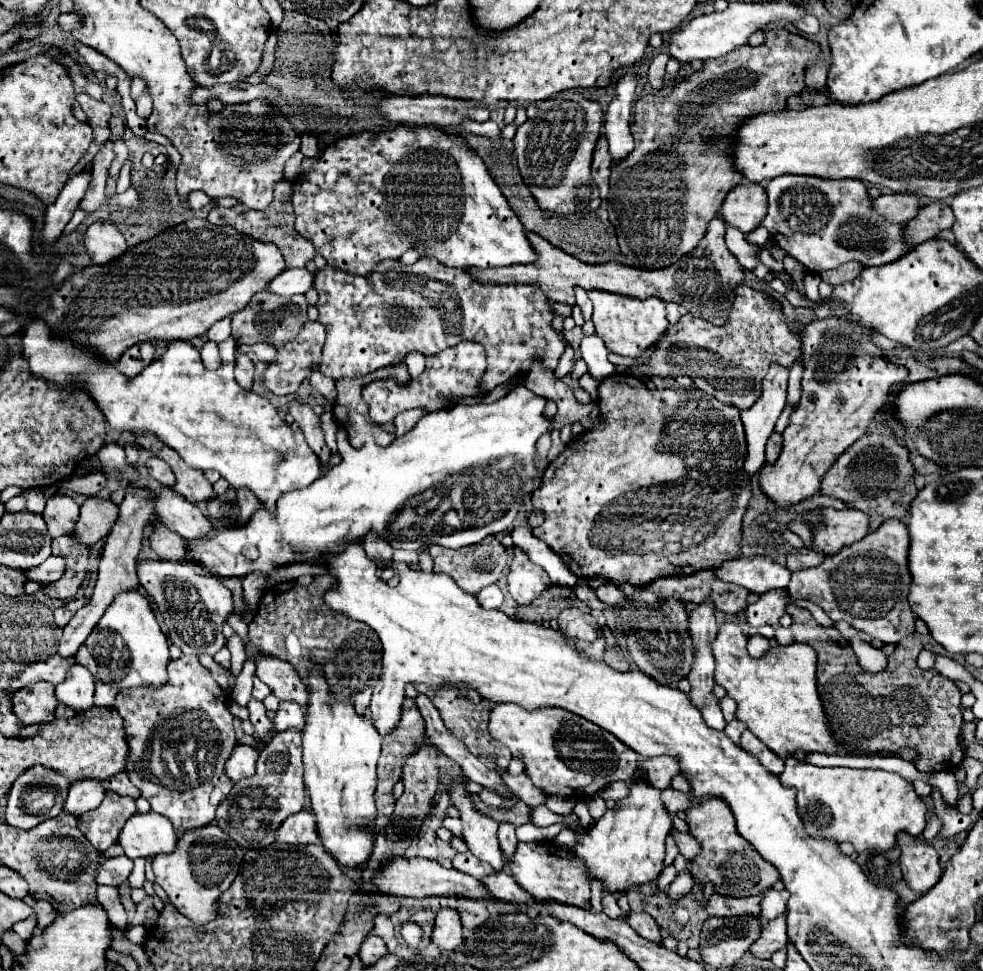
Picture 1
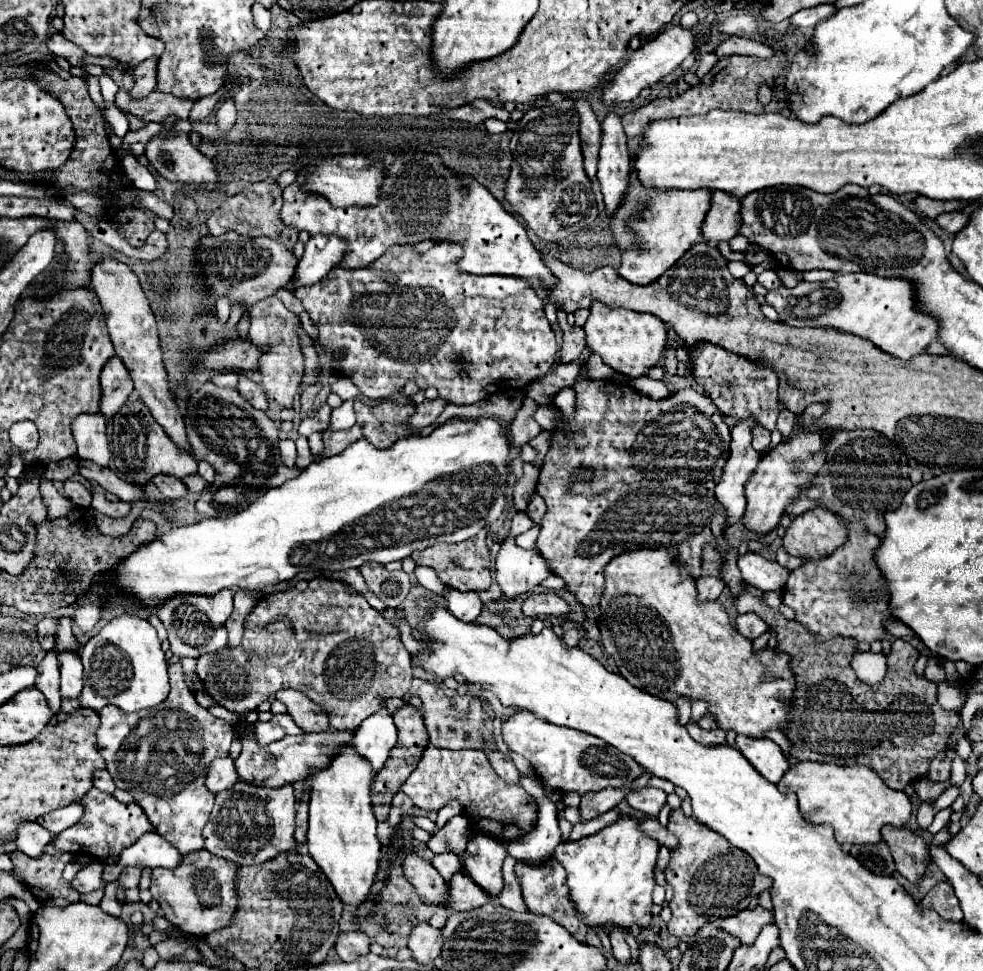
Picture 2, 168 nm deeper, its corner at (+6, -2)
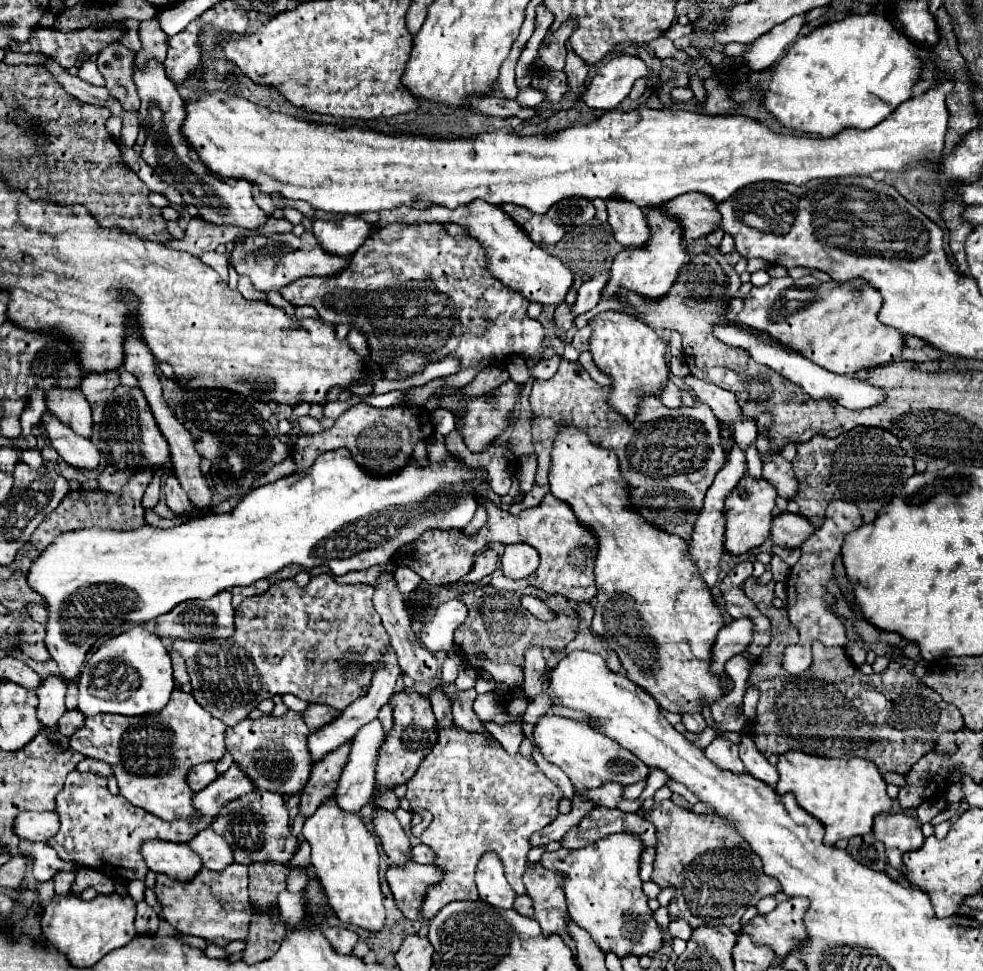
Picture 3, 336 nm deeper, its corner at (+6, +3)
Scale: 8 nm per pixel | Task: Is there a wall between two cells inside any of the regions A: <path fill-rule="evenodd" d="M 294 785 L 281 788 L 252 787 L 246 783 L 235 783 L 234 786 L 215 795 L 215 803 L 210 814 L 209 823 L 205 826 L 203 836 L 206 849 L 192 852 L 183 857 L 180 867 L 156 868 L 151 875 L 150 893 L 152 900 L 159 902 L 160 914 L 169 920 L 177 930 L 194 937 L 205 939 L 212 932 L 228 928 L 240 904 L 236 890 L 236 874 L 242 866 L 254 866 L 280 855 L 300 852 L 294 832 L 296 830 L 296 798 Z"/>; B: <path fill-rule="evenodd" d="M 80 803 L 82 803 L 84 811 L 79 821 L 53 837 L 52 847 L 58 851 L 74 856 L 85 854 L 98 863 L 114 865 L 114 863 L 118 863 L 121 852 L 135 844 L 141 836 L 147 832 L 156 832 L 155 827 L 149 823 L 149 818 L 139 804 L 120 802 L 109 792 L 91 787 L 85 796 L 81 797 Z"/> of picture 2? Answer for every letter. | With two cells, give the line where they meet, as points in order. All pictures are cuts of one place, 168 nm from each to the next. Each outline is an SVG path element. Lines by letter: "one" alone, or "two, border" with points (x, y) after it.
A: two, border (206, 849), (215, 855), (233, 861), (239, 866)
B: one

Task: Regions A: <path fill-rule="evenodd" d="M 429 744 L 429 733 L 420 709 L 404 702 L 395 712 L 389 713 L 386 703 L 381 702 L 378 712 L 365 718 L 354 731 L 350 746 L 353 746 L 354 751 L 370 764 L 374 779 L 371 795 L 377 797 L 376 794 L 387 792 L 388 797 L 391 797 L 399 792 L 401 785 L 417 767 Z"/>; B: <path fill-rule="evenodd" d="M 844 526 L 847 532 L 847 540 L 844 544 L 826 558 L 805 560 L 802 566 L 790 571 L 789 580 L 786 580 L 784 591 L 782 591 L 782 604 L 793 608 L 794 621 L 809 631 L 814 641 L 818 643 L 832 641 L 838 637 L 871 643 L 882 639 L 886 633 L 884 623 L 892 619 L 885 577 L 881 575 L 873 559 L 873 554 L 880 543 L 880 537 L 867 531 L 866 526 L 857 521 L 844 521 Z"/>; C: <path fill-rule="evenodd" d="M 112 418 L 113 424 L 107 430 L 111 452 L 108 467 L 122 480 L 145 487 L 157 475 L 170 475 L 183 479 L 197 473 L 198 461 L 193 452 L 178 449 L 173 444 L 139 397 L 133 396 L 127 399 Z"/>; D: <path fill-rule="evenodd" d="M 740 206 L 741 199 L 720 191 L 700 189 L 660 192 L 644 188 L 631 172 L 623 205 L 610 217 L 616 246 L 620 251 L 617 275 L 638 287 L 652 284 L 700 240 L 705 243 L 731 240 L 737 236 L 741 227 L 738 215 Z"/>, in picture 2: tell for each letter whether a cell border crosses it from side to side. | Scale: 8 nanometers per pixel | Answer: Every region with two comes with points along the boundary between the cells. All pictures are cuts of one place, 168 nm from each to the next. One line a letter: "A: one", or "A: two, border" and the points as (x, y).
A: two, border (392, 713), (391, 718), (397, 731), (397, 739), (389, 751), (384, 765), (373, 778)
B: one
C: one
D: two, border (712, 191), (708, 208), (700, 225), (701, 239)

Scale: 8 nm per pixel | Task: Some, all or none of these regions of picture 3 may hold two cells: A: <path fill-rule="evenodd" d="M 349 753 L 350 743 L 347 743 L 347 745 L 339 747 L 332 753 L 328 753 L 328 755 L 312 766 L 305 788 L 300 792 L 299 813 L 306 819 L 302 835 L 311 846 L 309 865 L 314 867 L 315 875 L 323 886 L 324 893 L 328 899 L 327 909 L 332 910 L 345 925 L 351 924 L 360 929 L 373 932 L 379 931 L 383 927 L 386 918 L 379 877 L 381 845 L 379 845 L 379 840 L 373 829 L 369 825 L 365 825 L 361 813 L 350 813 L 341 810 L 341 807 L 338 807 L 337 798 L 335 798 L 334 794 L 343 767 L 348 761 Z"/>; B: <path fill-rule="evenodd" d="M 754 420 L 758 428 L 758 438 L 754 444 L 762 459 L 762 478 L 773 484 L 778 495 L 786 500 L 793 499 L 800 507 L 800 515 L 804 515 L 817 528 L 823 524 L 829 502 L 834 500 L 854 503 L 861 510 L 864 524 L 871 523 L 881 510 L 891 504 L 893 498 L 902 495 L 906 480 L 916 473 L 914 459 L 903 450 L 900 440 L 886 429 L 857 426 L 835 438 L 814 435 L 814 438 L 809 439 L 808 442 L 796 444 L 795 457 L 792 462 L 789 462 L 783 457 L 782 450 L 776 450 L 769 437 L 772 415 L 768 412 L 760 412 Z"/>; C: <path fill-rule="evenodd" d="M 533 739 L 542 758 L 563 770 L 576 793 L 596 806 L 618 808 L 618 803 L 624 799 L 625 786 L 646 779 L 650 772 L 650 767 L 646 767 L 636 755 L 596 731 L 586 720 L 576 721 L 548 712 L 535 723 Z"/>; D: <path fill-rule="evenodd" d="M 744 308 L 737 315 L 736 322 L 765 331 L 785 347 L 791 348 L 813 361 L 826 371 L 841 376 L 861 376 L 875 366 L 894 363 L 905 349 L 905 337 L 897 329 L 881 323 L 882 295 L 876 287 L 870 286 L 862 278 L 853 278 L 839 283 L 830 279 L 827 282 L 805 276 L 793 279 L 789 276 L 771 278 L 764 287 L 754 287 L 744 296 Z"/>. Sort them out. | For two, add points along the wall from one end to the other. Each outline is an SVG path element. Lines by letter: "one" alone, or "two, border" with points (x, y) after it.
A: two, border (334, 794), (325, 798), (306, 820)
B: two, border (792, 462), (791, 467), (797, 483), (792, 498)
C: two, border (624, 786), (620, 782), (610, 781), (596, 788), (583, 791), (580, 794)
D: one

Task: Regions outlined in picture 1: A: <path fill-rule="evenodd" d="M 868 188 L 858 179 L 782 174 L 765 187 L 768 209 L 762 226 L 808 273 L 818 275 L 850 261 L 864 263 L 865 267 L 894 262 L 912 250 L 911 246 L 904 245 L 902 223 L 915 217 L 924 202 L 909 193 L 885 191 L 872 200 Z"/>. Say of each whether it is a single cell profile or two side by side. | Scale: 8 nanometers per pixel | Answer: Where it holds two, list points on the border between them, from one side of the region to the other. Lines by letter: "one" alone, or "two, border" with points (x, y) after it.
A: two, border (872, 200), (870, 207), (875, 212), (891, 223), (901, 224)

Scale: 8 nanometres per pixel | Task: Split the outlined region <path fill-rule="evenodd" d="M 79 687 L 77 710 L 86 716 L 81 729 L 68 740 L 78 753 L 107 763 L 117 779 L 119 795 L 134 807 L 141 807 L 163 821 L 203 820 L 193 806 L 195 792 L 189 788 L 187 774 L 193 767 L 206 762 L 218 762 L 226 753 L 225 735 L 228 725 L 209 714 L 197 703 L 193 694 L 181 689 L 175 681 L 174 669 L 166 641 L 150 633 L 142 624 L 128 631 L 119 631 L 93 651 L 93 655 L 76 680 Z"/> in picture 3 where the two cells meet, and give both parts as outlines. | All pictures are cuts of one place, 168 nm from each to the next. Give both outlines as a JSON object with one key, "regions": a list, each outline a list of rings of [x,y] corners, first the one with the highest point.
{"regions":[[[[136,624],[128,631],[119,631],[93,651],[93,655],[76,680],[79,687],[77,710],[86,717],[100,714],[117,714],[136,716],[152,714],[164,710],[173,688],[176,685],[174,669],[166,641],[160,639],[155,633],[150,633],[142,624]]],[[[176,682],[164,710],[136,716],[100,714],[86,717],[81,729],[68,740],[68,746],[85,757],[107,763],[117,779],[119,795],[134,807],[141,807],[163,821],[194,823],[203,818],[193,806],[195,792],[189,788],[187,774],[200,763],[222,759],[226,753],[227,727]]]]}

